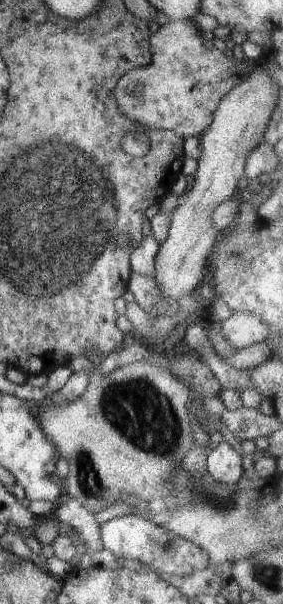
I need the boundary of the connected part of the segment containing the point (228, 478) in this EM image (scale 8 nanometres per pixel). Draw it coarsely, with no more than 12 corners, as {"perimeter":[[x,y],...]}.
{"perimeter":[[223,440],[206,457],[206,473],[235,484],[249,458]]}

